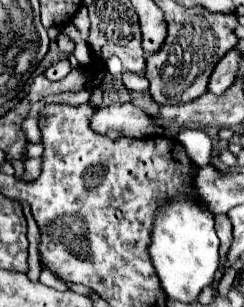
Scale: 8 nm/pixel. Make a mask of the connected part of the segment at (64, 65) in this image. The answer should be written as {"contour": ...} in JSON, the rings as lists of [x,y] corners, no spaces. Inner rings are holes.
{"contour":[[[60,60],[58,64],[50,66],[50,68],[44,72],[44,76],[46,76],[48,80],[62,80],[68,72],[70,72],[70,62],[68,62],[68,60]]]}

